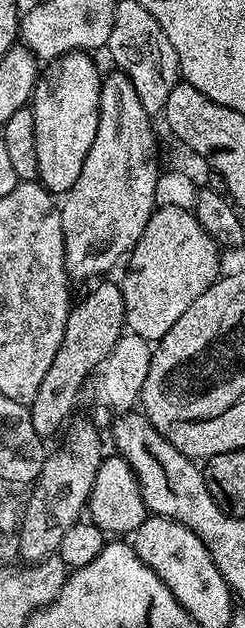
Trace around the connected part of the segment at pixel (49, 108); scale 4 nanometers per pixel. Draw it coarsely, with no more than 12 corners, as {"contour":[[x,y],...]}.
{"contour":[[86,50],[40,70],[38,182],[62,197],[97,137],[101,70]]}

